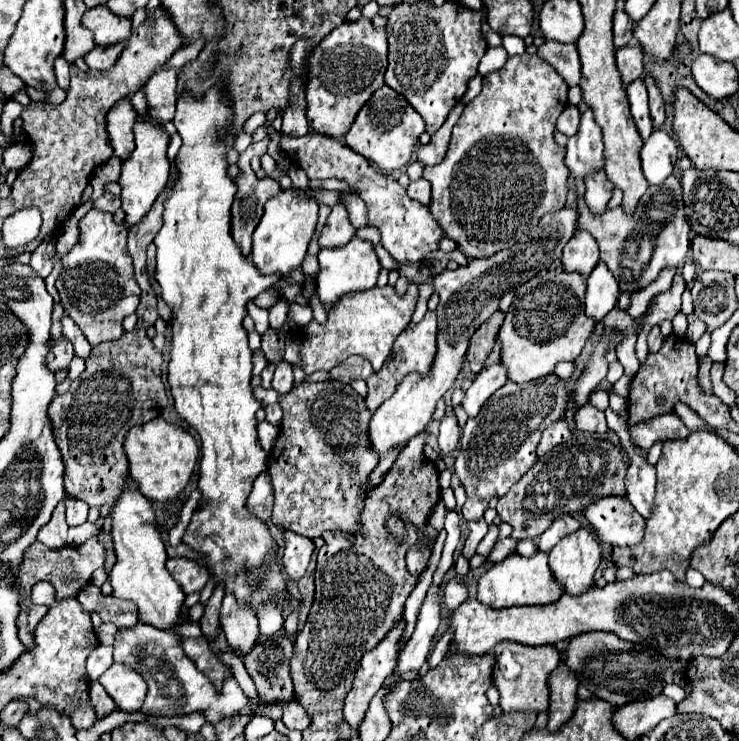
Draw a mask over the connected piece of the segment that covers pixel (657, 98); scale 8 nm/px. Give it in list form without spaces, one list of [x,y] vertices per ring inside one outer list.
[[[646,77],[644,79],[646,87],[648,87],[648,95],[650,95],[650,115],[652,115],[652,121],[654,121],[654,127],[662,127],[664,119],[666,119],[666,111],[664,111],[664,101],[662,101],[662,95],[654,83],[652,77]]]

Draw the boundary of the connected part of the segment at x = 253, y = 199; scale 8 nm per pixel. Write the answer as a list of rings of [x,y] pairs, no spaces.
[[[266,137],[266,139],[262,139],[262,141],[256,141],[256,143],[249,145],[248,149],[246,149],[246,151],[240,155],[240,159],[238,159],[238,167],[240,167],[242,173],[236,177],[238,193],[236,193],[236,199],[234,199],[234,205],[232,205],[232,237],[234,237],[234,241],[240,245],[240,249],[242,249],[246,255],[250,255],[250,249],[252,249],[252,239],[250,239],[250,237],[252,237],[252,233],[254,233],[254,229],[256,229],[260,217],[262,217],[264,203],[266,203],[270,197],[274,197],[274,195],[278,195],[278,193],[282,191],[282,187],[280,187],[278,181],[258,179],[250,166],[250,158],[253,156],[261,157],[267,153],[268,145],[270,145],[270,137]]]

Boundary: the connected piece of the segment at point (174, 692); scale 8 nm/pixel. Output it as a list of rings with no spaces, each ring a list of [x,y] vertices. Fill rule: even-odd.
[[[136,623],[134,627],[118,629],[114,641],[114,661],[132,667],[148,683],[148,697],[142,705],[142,713],[146,711],[150,715],[172,717],[202,711],[206,715],[206,721],[210,725],[216,725],[222,719],[240,715],[240,711],[250,703],[248,695],[238,685],[236,677],[230,675],[224,679],[222,687],[216,687],[208,677],[204,677],[204,673],[200,673],[194,661],[182,651],[182,643],[176,635],[154,629],[148,623]]]

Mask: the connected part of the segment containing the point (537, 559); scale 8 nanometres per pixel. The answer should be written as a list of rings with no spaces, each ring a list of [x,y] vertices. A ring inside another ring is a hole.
[[[536,553],[534,557],[512,555],[490,567],[478,581],[478,601],[492,609],[522,607],[522,605],[548,605],[560,597],[560,587],[548,573],[548,555]]]

